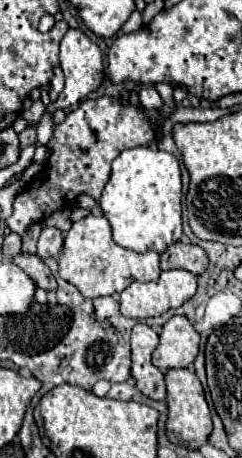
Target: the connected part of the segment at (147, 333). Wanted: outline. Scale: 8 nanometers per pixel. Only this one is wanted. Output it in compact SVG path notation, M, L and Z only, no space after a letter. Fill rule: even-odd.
M138 323L132 329L132 377L142 395L154 401L164 401L166 383L164 373L152 365L154 347L158 347L158 333L146 323Z

